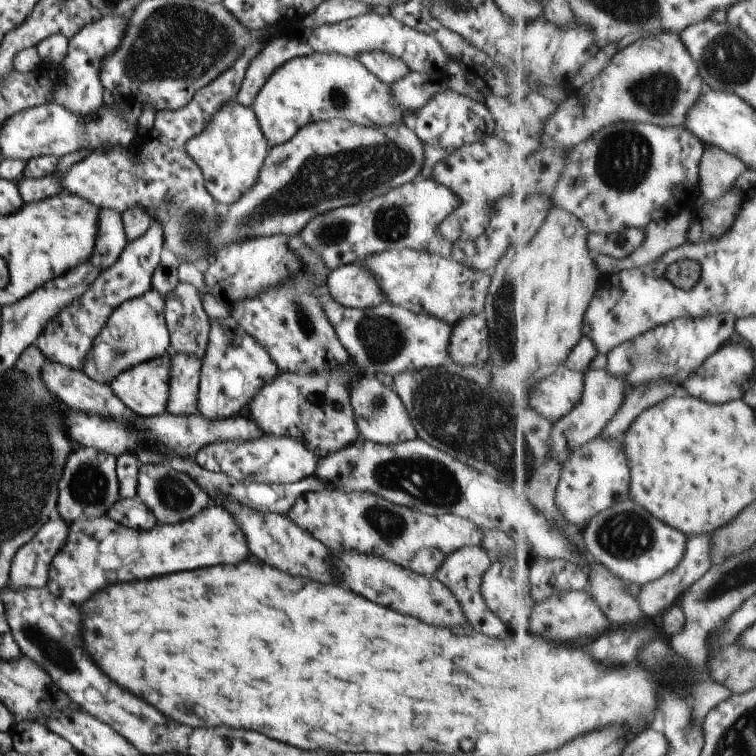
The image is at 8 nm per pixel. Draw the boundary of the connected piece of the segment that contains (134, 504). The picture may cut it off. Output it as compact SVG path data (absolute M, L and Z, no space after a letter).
M138 497L119 498L107 512L106 516L118 524L140 531L154 528L158 522L152 511Z

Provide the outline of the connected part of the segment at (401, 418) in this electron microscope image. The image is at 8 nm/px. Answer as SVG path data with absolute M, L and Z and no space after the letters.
M375 375L363 376L349 392L360 437L376 444L393 445L417 438L410 415L394 387L384 386Z

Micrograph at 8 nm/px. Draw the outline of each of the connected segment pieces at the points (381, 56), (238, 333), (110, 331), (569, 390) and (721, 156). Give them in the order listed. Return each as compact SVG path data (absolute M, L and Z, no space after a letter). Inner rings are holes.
M365 52L363 55L359 55L358 59L364 65L364 68L368 69L368 72L388 85L402 80L410 72L403 60L387 52Z
M232 315L226 318L209 318L210 334L208 344L202 361L202 375L198 391L198 413L210 420L222 420L230 416L236 416L245 412L250 400L264 388L264 384L270 382L280 372L276 362L262 344L258 344L248 332L234 320Z
M150 288L142 296L123 302L108 317L100 334L94 338L83 371L92 380L109 385L122 372L171 352L169 347L169 332L164 318L164 297L154 288Z
M562 367L554 376L536 384L530 405L555 425L576 410L586 387L587 373Z
M709 145L700 162L701 195L710 200L726 196L748 169L748 164L735 154Z

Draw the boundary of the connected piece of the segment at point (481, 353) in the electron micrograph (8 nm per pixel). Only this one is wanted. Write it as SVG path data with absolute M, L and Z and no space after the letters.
M470 314L465 316L452 328L448 358L460 366L476 366L488 361L487 321L484 315Z

